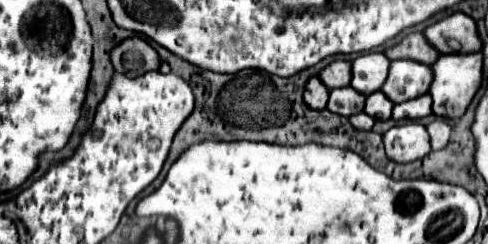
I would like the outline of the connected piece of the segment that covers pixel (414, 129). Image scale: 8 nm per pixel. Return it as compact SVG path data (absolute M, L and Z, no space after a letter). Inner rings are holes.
M419 122L393 126L383 134L383 144L387 156L395 162L413 162L431 152L427 130Z

